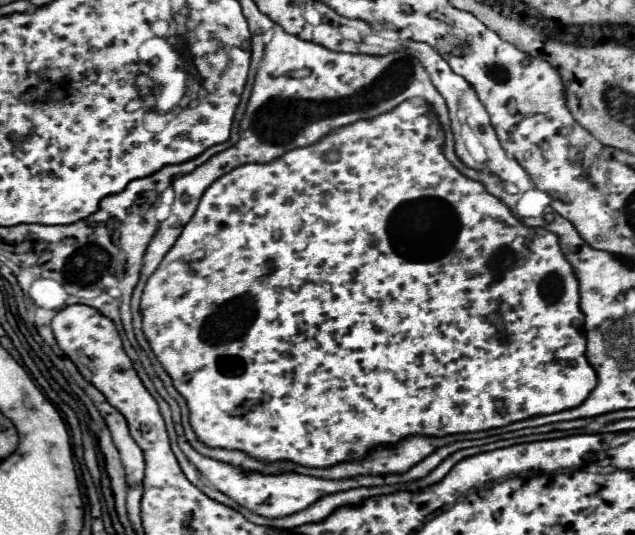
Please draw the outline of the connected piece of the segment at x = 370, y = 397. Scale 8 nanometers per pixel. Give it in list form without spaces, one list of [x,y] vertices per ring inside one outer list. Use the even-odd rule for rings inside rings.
[[[405,102],[405,104],[399,104],[395,110],[391,110],[387,114],[381,114],[381,116],[377,116],[373,120],[361,120],[361,122],[355,122],[351,126],[339,128],[337,132],[325,136],[317,144],[311,144],[307,148],[295,148],[295,150],[283,154],[281,158],[277,158],[277,160],[273,160],[269,164],[245,164],[245,166],[239,166],[239,168],[227,172],[225,176],[221,176],[219,180],[215,180],[205,190],[201,202],[197,206],[197,216],[193,216],[183,226],[181,236],[177,238],[173,248],[165,254],[165,258],[161,260],[155,274],[147,280],[147,286],[145,286],[143,296],[141,296],[143,332],[145,332],[147,340],[149,340],[155,356],[159,358],[163,368],[173,378],[173,386],[179,390],[181,396],[185,396],[185,400],[189,404],[189,412],[191,412],[193,430],[197,432],[197,438],[203,444],[215,446],[215,448],[241,448],[243,452],[249,452],[249,456],[259,458],[259,460],[269,460],[269,462],[273,462],[273,460],[291,460],[291,462],[297,462],[297,464],[303,464],[303,466],[325,468],[325,466],[333,466],[333,464],[339,464],[339,462],[345,462],[345,460],[361,460],[377,444],[395,444],[397,440],[401,440],[405,436],[415,436],[415,434],[421,434],[421,436],[447,436],[447,434],[479,432],[489,430],[489,428],[499,428],[499,426],[507,426],[511,422],[525,420],[525,418],[531,418],[531,416],[553,414],[553,412],[559,412],[559,410],[575,408],[589,396],[589,392],[597,384],[597,374],[595,374],[595,370],[589,366],[589,362],[585,358],[585,330],[583,330],[583,312],[579,308],[577,278],[575,278],[575,274],[571,270],[571,264],[561,254],[557,236],[551,234],[545,228],[527,228],[525,224],[521,224],[501,200],[497,200],[495,196],[491,196],[483,188],[481,182],[473,182],[473,180],[461,176],[447,162],[441,148],[443,148],[443,130],[439,126],[437,116],[431,112],[431,108],[429,106],[413,106],[411,102]],[[169,260],[183,260],[183,268],[181,270],[169,270],[169,266],[167,266]]]

